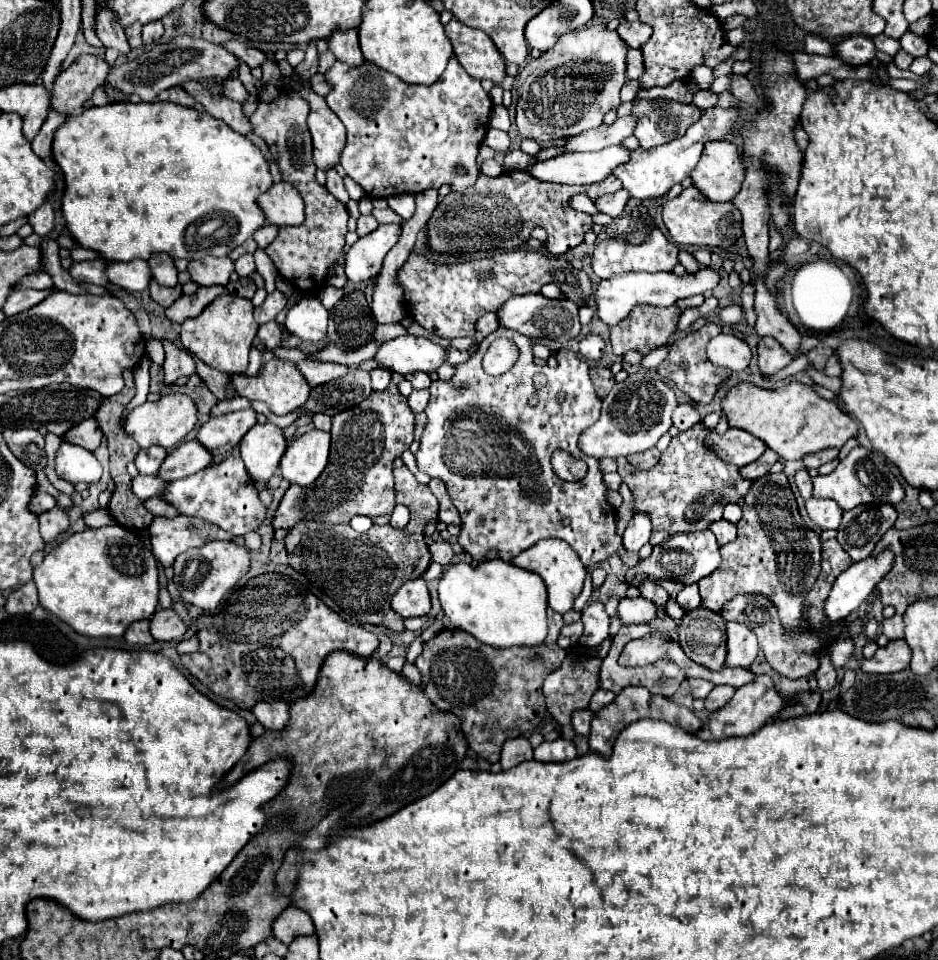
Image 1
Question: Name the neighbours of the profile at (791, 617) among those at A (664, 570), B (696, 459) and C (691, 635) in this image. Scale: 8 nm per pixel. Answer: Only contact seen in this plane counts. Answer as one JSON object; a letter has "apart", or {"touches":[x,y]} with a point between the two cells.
{"A":{"touches":[717,566]},"B":{"touches":[747,492]},"C":{"touches":[710,609]}}

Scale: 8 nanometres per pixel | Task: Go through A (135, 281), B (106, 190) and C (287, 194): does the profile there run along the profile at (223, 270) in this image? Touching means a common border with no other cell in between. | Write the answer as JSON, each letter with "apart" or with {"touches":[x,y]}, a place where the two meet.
{"A":"apart","B":{"touches":[208,255]},"C":"apart"}

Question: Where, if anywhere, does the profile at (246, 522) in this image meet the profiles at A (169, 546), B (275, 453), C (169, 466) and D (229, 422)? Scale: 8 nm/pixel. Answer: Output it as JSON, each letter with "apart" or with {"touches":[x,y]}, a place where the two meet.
{"A":{"touches":[209,521]},"B":{"touches":[246,469]},"C":{"touches":[196,473]},"D":{"touches":[223,458]}}

